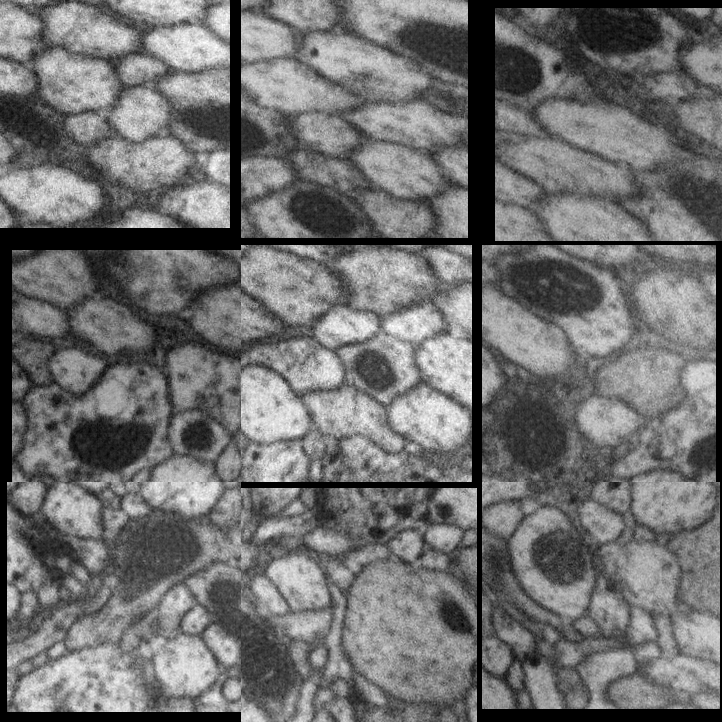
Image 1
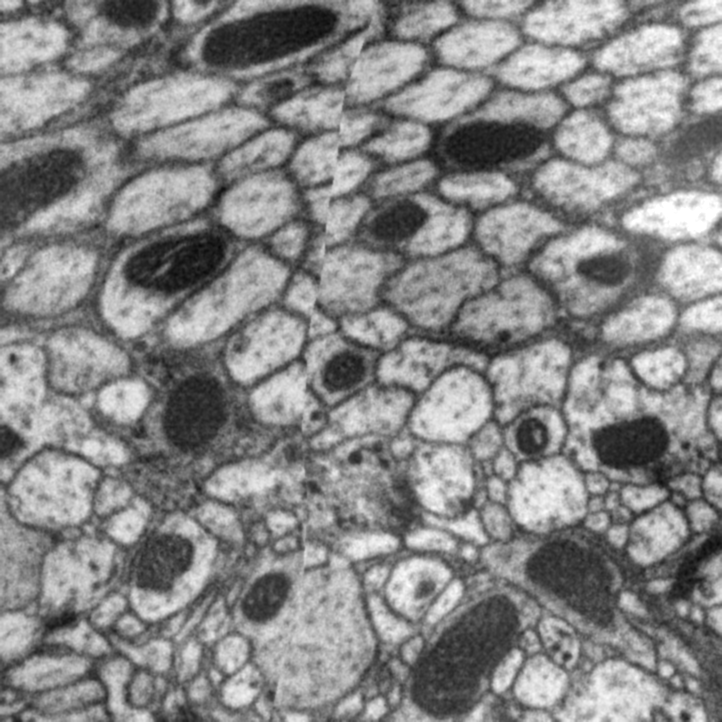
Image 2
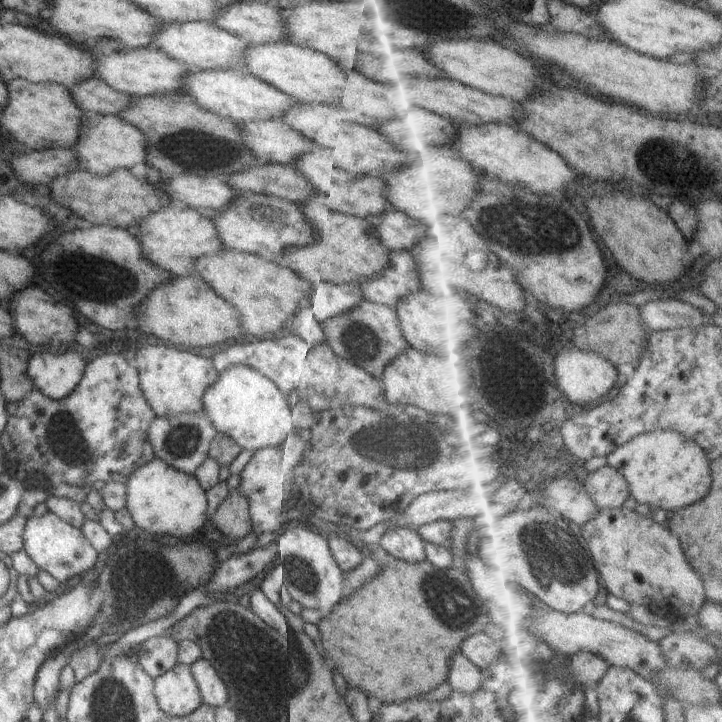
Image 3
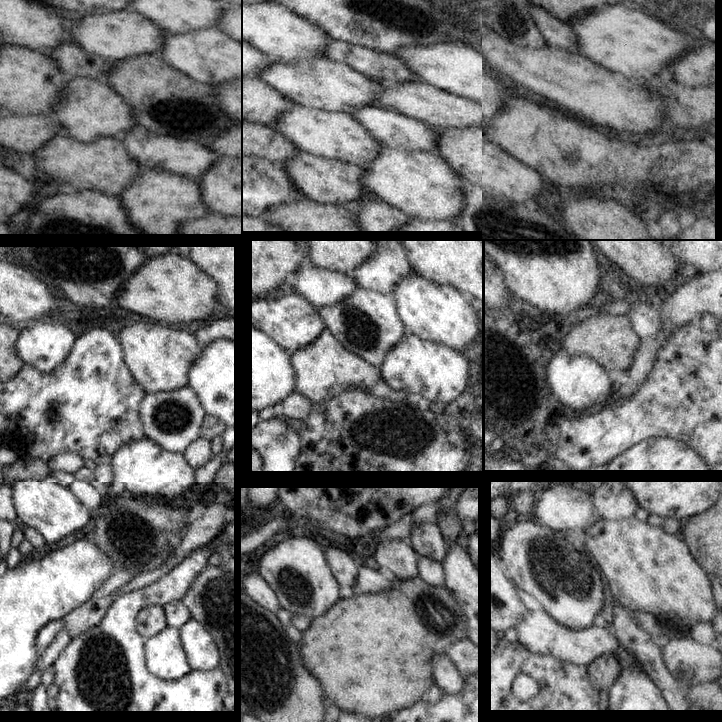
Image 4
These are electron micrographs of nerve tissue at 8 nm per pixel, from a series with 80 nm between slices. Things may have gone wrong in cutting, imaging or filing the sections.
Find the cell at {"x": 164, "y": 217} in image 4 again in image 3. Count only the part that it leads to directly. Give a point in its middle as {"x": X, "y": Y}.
{"x": 174, "y": 237}

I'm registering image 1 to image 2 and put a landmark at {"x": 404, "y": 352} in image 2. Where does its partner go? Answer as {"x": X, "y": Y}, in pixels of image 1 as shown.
{"x": 305, "y": 345}

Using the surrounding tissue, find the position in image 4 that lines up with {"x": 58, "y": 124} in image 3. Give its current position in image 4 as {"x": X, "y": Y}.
{"x": 57, "y": 92}

